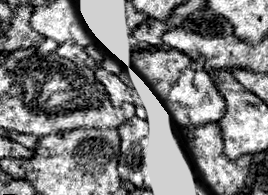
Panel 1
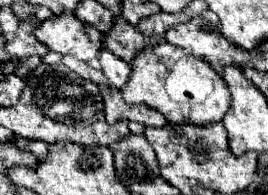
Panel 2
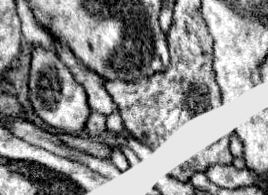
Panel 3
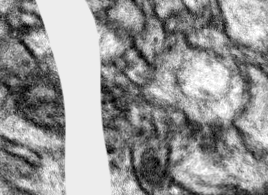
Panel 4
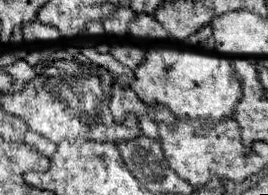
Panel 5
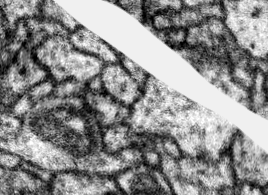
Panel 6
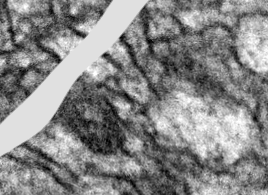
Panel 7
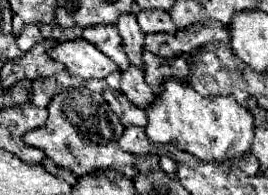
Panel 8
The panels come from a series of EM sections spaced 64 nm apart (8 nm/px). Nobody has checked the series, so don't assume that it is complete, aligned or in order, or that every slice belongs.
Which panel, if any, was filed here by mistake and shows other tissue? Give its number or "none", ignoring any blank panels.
3

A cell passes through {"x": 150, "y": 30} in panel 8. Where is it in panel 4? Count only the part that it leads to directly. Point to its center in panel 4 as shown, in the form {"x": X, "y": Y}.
{"x": 167, "y": 2}

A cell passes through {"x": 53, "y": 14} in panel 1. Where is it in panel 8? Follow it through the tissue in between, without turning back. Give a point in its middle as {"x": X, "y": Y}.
{"x": 82, "y": 59}

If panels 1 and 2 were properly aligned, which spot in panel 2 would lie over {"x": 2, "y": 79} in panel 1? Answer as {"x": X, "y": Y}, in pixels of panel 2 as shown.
{"x": 11, "y": 83}

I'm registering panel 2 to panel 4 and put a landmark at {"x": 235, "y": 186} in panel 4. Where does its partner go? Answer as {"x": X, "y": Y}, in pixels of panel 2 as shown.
{"x": 215, "y": 190}

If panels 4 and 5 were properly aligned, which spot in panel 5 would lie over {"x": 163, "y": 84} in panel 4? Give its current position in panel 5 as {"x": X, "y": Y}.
{"x": 150, "y": 67}

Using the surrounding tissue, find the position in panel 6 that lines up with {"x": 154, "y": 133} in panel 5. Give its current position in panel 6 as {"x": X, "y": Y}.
{"x": 149, "y": 154}

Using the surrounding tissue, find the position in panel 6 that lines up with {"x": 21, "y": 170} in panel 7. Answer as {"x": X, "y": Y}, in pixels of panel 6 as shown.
{"x": 11, "y": 180}

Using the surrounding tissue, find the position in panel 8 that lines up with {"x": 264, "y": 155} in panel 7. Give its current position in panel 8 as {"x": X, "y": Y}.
{"x": 253, "y": 143}

